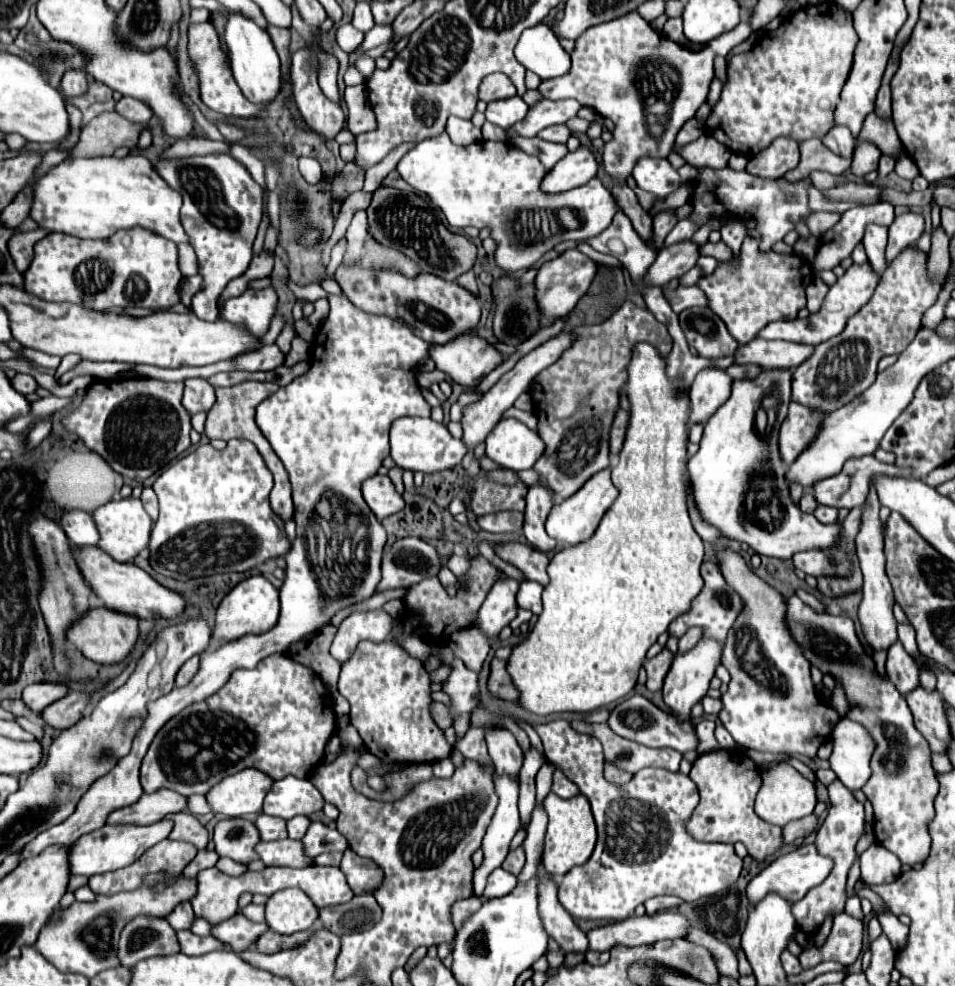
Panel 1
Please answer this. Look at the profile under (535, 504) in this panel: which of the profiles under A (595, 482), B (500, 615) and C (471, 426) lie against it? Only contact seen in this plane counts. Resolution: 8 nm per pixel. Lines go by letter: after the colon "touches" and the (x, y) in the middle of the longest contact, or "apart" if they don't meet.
A: touches (546, 530)
B: apart
C: apart

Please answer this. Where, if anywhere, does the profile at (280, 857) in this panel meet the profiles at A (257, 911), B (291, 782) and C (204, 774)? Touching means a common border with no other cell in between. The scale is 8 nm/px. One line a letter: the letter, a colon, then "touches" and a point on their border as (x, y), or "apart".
A: apart
B: apart
C: apart

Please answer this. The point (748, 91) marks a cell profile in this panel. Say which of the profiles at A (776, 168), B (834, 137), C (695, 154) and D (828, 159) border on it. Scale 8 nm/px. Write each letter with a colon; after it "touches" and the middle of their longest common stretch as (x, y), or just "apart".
A: touches (773, 141)
B: touches (827, 131)
C: touches (718, 141)
D: touches (810, 138)

